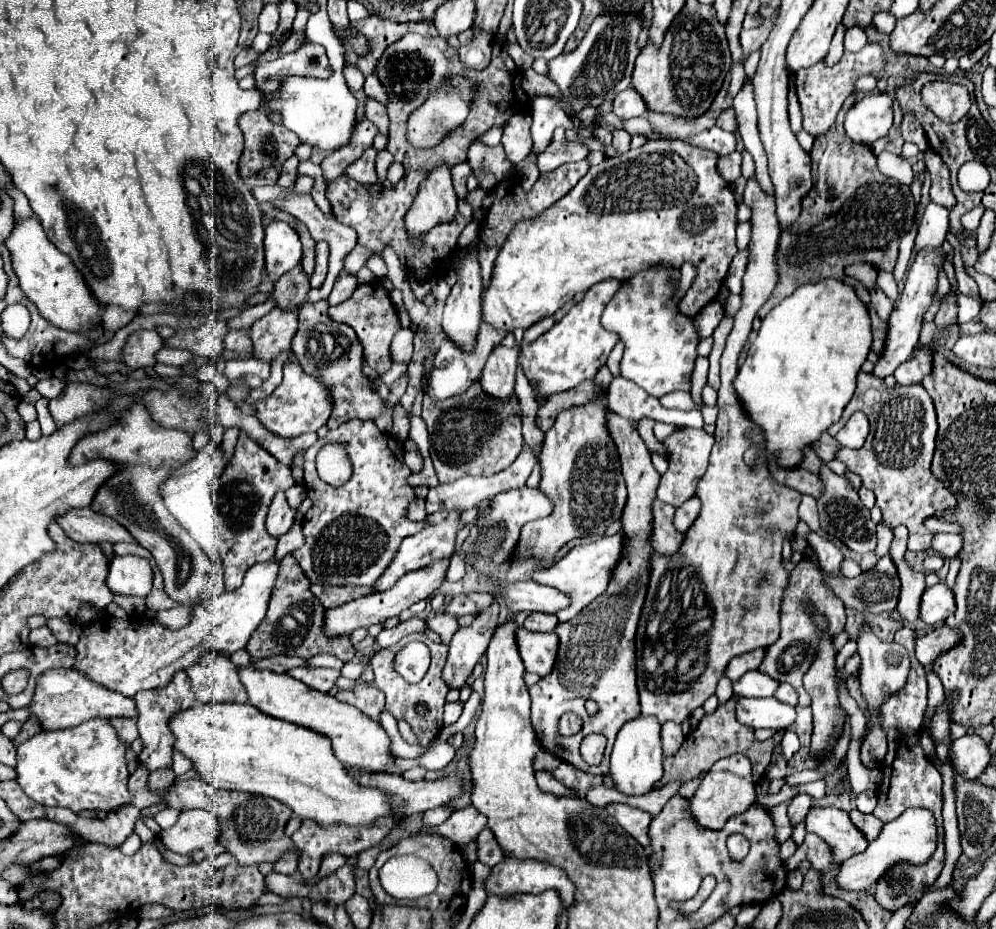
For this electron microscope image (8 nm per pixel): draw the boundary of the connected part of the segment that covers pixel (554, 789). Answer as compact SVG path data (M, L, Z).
M537 771L535 777L537 777L537 785L541 791L553 793L553 795L571 795L571 791L565 785L561 785L549 771Z

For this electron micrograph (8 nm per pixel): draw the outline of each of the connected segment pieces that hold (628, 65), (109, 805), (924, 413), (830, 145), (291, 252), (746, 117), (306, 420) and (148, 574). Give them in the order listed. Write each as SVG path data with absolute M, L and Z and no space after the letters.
M605 13L603 17L595 17L591 27L587 29L583 41L575 51L561 53L559 57L551 59L547 63L549 71L547 77L559 87L561 97L551 95L557 105L565 111L569 119L577 119L581 109L587 105L599 107L603 101L613 101L617 93L627 89L631 85L631 73L637 55L641 53L639 47L639 33L645 27L645 15L643 17L611 17L611 13Z
M95 717L71 729L41 731L17 747L17 781L31 799L47 807L67 807L73 813L79 813L83 809L115 811L123 805L129 805L131 801L131 793L127 791L129 771L127 771L125 751L127 751L127 743L123 743L117 737L113 725L105 717Z
M863 371L857 375L857 383L859 395L869 395L865 413L871 431L863 449L841 449L837 459L863 479L863 487L875 493L877 507L883 511L883 525L891 529L905 525L909 529L909 551L929 551L933 533L923 525L925 519L943 511L955 511L957 505L957 499L931 475L929 469L937 435L933 401L919 383L885 387L883 379Z
M857 95L847 97L847 101L843 103L843 109L839 111L839 115L835 119L835 125L831 125L831 129L827 133L823 133L823 137L815 137L815 145L809 151L811 163L813 163L813 189L803 199L803 211L801 211L799 219L795 221L795 225L789 225L787 229L781 227L779 285L773 289L767 303L759 309L759 313L753 321L753 335L757 333L763 317L775 305L779 305L785 297L789 297L797 287L801 287L805 283L817 283L817 281L823 281L827 277L843 279L843 269L847 265L857 263L857 261L871 263L877 269L883 267L885 271L893 271L893 267L895 267L899 241L911 229L911 223L913 223L915 203L913 203L913 195L909 191L909 185L901 185L899 181L879 173L877 159L875 159L871 147L867 147L863 143L855 143L847 137L847 133L843 129L843 117L853 107L855 101L857 101Z
M273 221L265 227L265 261L271 281L277 281L283 273L291 271L301 257L301 241L291 225L285 221Z
M747 83L733 99L733 109L735 109L735 119L737 119L737 129L741 133L741 139L745 143L745 149L753 155L757 163L757 183L761 189L769 195L773 195L773 185L767 173L767 155L761 145L759 133L757 133L757 111L755 111L755 101L753 101L753 87Z
M287 363L283 367L283 381L281 385L261 401L253 403L255 417L267 427L267 431L279 437L297 437L309 431L317 431L321 425L327 423L331 415L331 395L325 383L309 377L297 363Z
M137 555L115 557L109 565L107 585L113 593L147 597L153 587L153 571L149 561Z

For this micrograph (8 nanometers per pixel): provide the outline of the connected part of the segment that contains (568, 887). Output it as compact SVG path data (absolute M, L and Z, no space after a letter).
M503 859L501 863L497 863L489 877L485 879L485 891L487 895L497 895L497 897L511 897L517 893L543 893L545 889L555 889L563 901L563 907L569 907L573 903L573 893L575 893L575 885L571 883L571 879L563 873L563 869L549 865L545 861L519 861L519 859Z

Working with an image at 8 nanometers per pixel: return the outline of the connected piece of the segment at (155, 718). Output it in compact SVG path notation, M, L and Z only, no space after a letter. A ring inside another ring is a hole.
M179 671L173 681L165 687L165 689L151 689L151 691L139 691L135 697L137 703L137 711L139 711L139 735L143 741L143 749L139 755L139 763L147 767L149 773L157 771L157 769L169 769L173 763L173 735L169 731L169 719L173 717L173 713L181 711L181 709L189 709L195 705L195 695L189 687L189 677L185 671Z

